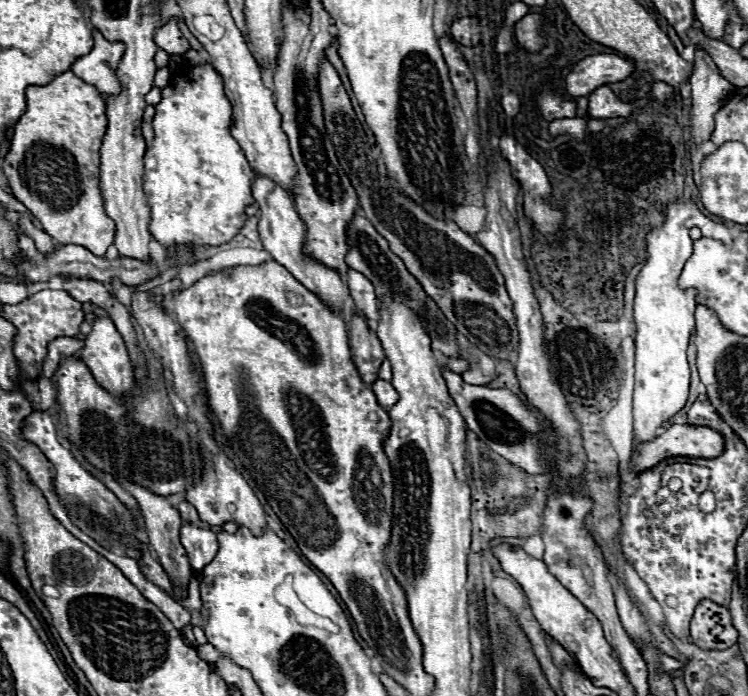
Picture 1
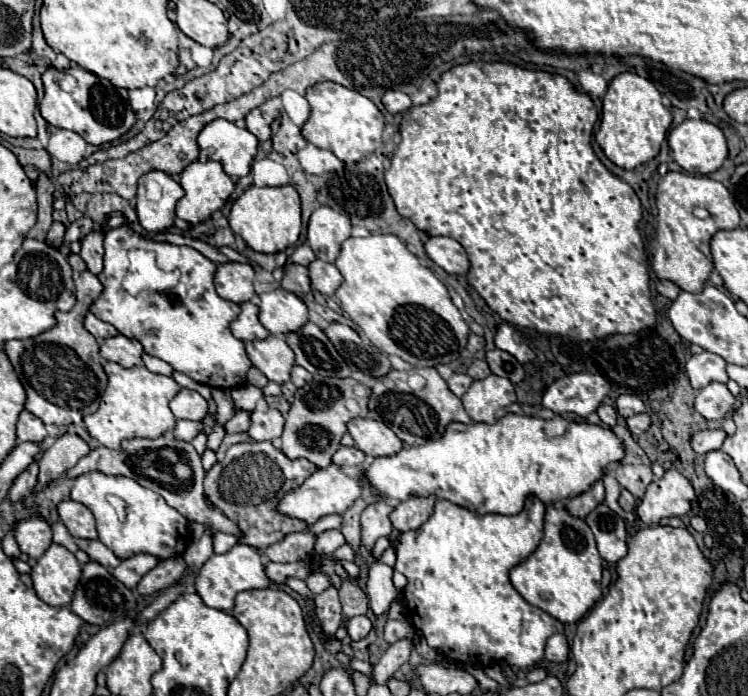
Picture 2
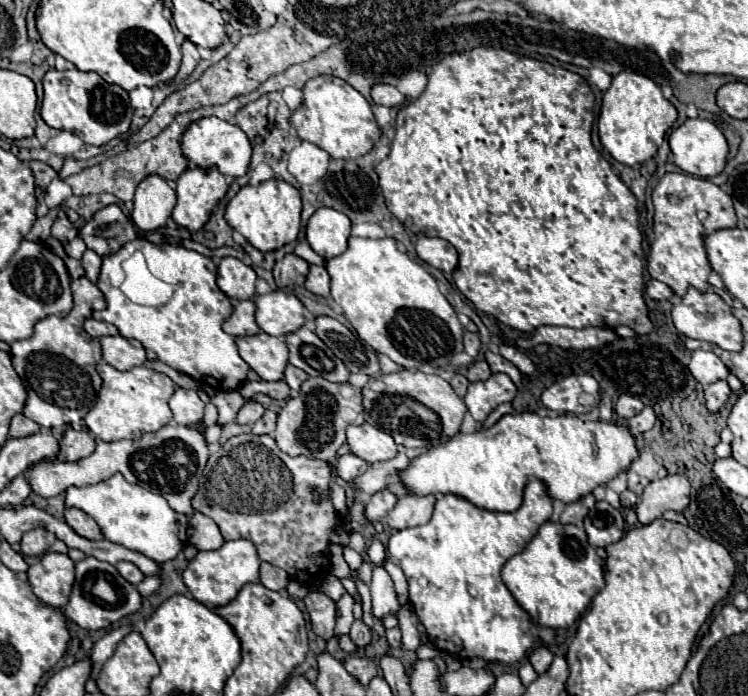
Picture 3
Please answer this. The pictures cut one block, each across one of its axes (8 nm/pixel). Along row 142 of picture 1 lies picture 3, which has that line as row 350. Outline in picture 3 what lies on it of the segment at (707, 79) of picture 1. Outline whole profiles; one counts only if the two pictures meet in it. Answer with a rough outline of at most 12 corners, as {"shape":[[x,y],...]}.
{"shape":[[692,352],[688,368],[702,386],[726,380],[728,368],[714,352]]}

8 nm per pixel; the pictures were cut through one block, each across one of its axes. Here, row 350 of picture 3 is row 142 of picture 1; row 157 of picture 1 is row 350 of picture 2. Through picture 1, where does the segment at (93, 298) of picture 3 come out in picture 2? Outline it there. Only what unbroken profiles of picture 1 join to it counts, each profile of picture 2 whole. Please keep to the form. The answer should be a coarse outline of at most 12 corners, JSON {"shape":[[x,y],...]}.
{"shape":[[74,278],[56,326],[4,344],[26,410],[44,424],[82,422],[106,390],[84,328],[102,284]]}

